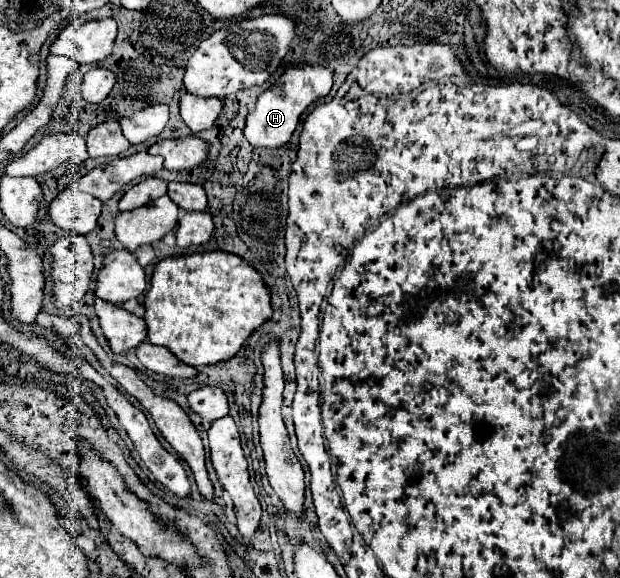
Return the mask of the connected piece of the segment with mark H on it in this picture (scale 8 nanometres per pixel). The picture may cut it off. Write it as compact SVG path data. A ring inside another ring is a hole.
M297 65L297 67L289 67L277 85L273 85L271 89L263 91L257 99L255 105L255 113L247 115L247 125L245 125L245 139L253 145L253 147L265 147L265 149L277 149L289 143L293 131L297 129L299 117L301 113L315 103L317 99L325 97L331 91L333 79L331 79L331 71L327 67L321 65Z

